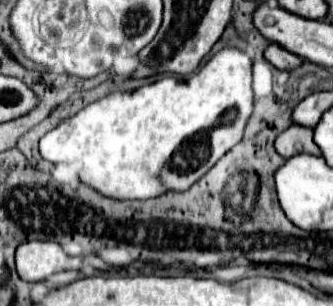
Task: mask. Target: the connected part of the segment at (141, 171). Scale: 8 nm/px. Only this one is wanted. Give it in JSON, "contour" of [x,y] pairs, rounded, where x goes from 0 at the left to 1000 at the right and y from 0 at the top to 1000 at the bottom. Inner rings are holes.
{"contour":[[[718,157],[658,163],[598,235],[538,255],[495,248],[399,301],[351,294],[261,340],[225,379],[195,386],[117,458],[117,497],[135,523],[207,529],[231,542],[237,588],[291,627],[351,654],[441,654],[502,621],[562,621],[628,549],[688,497],[730,444],[730,418],[760,359],[754,190]]]}

